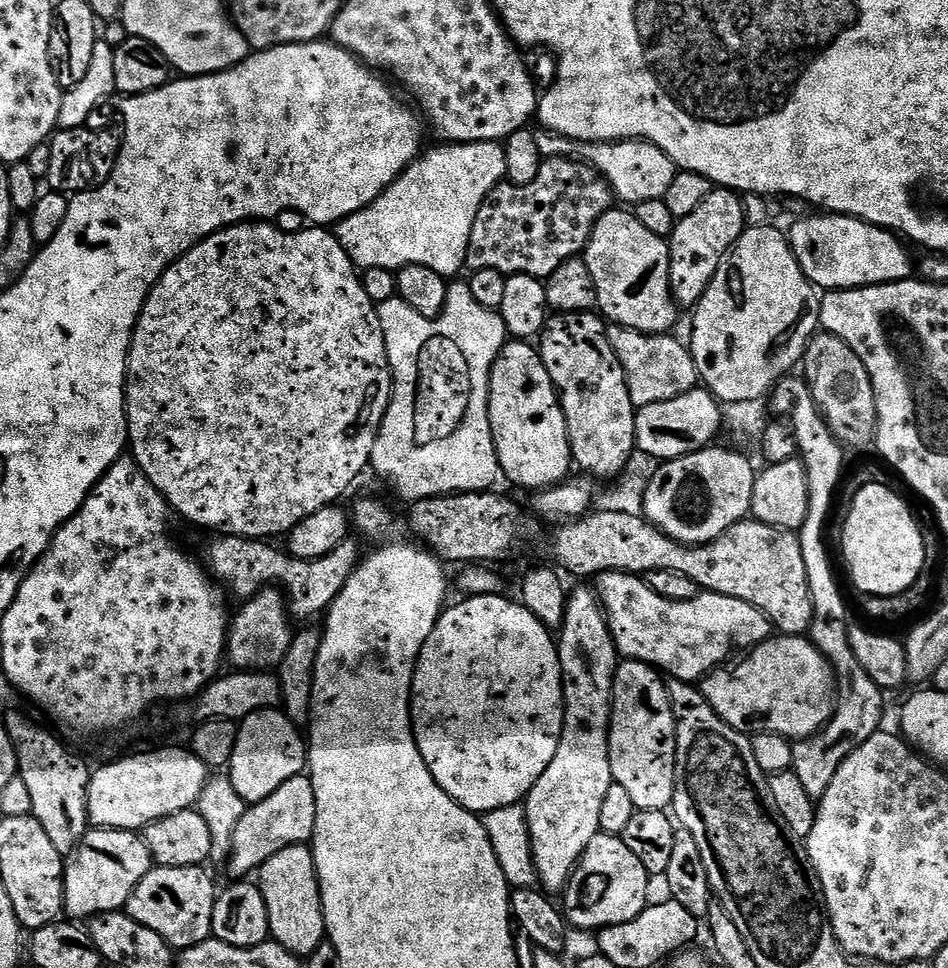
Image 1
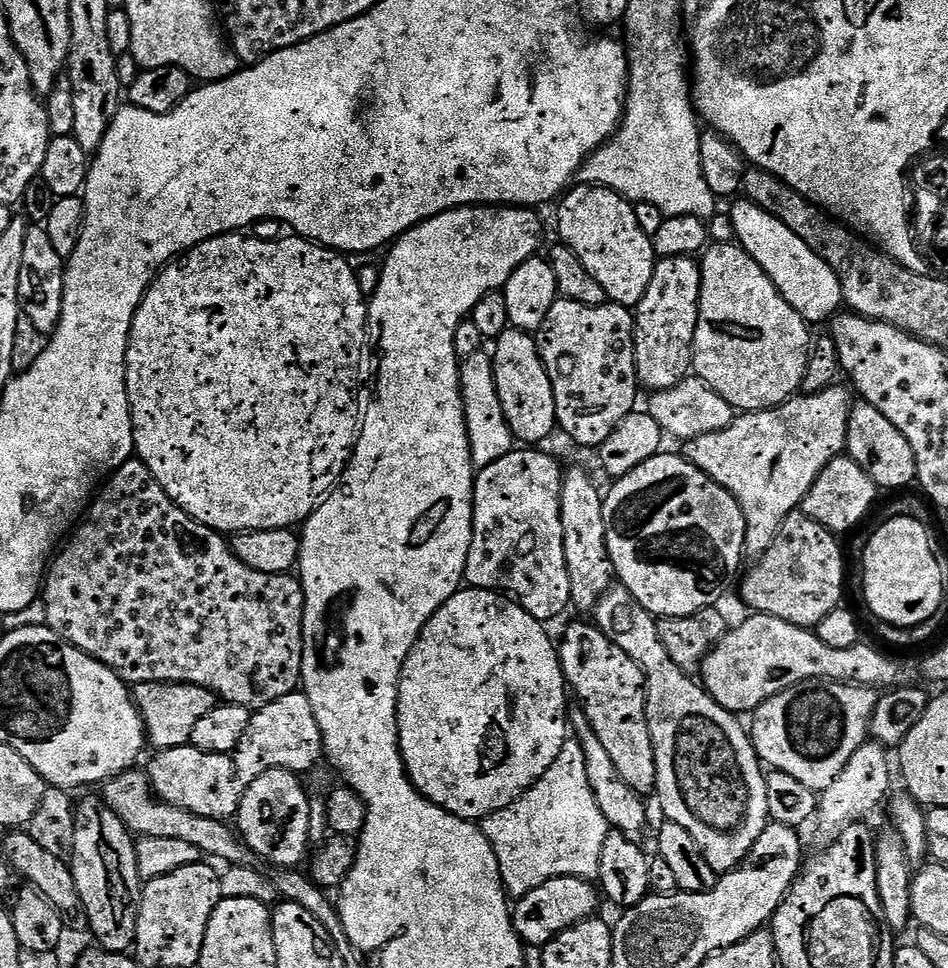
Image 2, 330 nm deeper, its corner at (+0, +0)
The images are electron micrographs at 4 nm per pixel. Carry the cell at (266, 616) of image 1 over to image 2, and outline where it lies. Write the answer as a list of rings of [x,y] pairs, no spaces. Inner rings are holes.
[[[146,682],[135,685],[131,689],[136,709],[144,720],[146,740],[153,749],[165,752],[171,748],[185,747],[191,741],[194,726],[218,703],[215,692],[193,684],[163,684],[162,682]]]

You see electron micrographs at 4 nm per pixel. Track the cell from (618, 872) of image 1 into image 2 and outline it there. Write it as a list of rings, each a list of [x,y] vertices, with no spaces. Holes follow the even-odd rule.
[[[559,876],[530,890],[530,894],[515,901],[512,908],[512,925],[525,945],[543,946],[570,926],[593,919],[597,915],[596,907],[599,906],[600,900],[602,904],[601,893],[593,881],[573,876]]]

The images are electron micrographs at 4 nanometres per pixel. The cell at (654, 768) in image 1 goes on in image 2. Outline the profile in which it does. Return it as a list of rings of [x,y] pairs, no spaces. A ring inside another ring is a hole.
[[[592,622],[570,625],[564,632],[564,641],[559,641],[558,651],[567,687],[574,693],[575,699],[577,696],[581,700],[577,701],[588,716],[590,726],[594,726],[594,734],[598,734],[602,747],[609,752],[611,760],[614,761],[614,767],[618,769],[618,774],[622,774],[626,786],[630,786],[630,790],[641,794],[655,793],[656,759],[648,725],[648,680],[640,664],[634,662],[634,658],[624,653]]]

